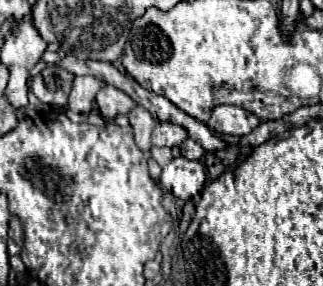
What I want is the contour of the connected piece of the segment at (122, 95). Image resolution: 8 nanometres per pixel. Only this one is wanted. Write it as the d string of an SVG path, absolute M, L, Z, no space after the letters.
M104 86L96 94L96 102L98 102L100 114L106 120L112 120L116 114L128 114L136 106L136 102L126 92L114 86Z

